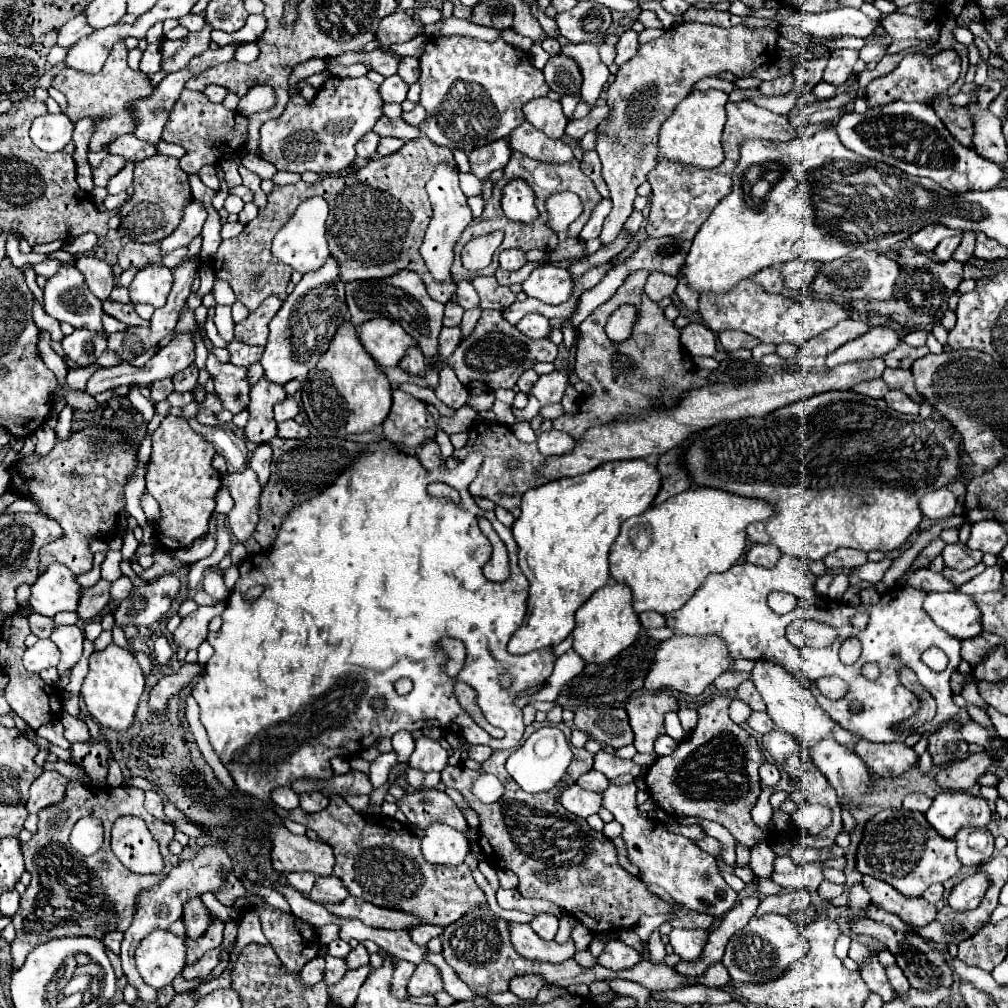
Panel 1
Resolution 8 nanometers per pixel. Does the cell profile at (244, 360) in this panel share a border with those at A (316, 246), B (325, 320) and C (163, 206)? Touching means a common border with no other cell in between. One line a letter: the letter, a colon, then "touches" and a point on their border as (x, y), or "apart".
A: apart
B: touches (261, 354)
C: apart

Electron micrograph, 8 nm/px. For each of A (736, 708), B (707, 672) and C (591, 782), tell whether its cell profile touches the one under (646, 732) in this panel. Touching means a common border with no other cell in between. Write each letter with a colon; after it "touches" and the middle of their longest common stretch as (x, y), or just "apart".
A: apart
B: touches (660, 689)
C: apart

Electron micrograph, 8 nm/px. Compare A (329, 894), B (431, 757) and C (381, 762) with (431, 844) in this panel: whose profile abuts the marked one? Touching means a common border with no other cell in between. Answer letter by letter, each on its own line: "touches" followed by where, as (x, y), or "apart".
A: apart
B: apart
C: apart

